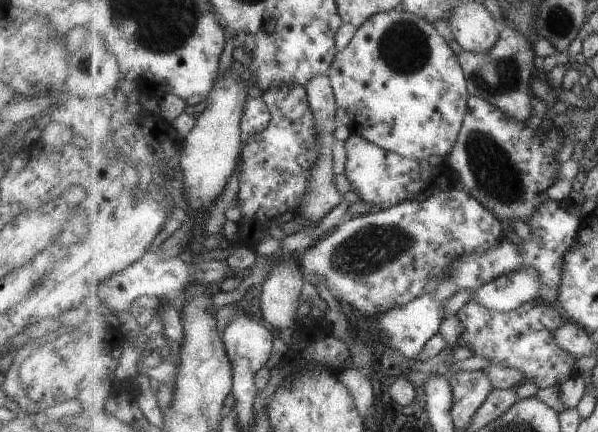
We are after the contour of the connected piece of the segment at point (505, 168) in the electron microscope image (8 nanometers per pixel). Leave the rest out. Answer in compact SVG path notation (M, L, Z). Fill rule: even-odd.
M532 94L532 115L526 121L519 121L510 117L504 110L493 106L483 96L470 95L468 100L468 112L464 118L464 125L460 130L456 145L453 150L445 156L449 166L456 171L460 179L461 188L469 194L473 194L483 206L489 208L492 213L503 223L510 221L525 221L529 224L537 208L549 200L547 188L551 188L557 182L559 176L559 149L563 148L565 136L568 131L564 131L559 123L545 129L545 118L549 114L549 109L545 102Z

